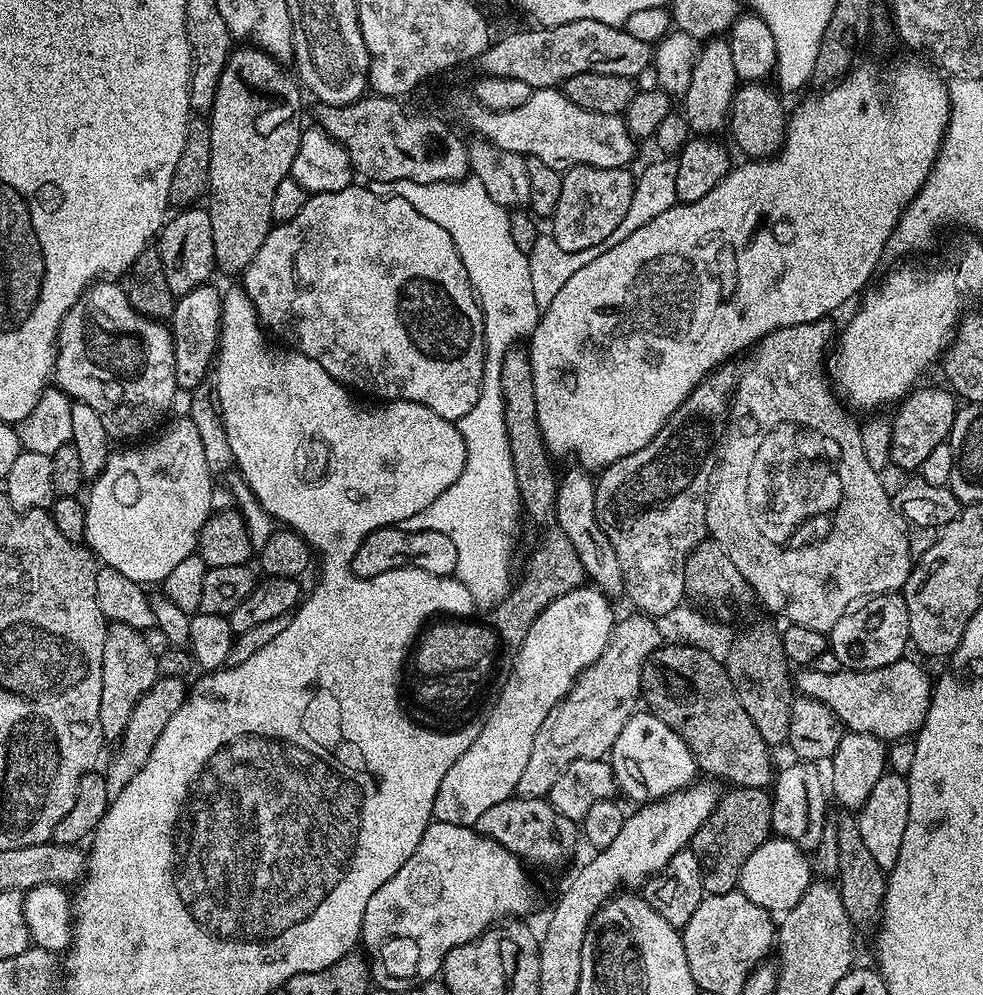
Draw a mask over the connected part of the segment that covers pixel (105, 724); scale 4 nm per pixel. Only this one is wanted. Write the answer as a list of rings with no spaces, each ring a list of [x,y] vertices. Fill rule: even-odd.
[[[109,623],[106,642],[102,646],[102,702],[98,705],[98,720],[105,741],[119,741],[126,730],[126,722],[130,722],[130,716],[134,714],[134,708],[146,690],[154,686],[160,676],[157,659],[146,647],[146,638],[141,629]]]

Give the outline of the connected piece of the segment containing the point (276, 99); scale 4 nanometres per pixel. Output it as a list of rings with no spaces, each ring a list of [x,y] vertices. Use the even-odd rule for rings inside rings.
[[[240,46],[228,57],[226,66],[218,78],[214,102],[210,109],[210,174],[206,189],[206,207],[210,214],[210,226],[214,230],[214,258],[222,273],[242,274],[254,262],[268,231],[274,226],[272,203],[282,181],[289,179],[294,166],[294,154],[298,154],[298,142],[306,127],[300,121],[304,112],[304,100],[300,97],[301,85],[281,61],[260,48]]]

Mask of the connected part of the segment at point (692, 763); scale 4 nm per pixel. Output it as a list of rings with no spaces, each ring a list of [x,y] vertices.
[[[647,710],[637,711],[626,726],[622,726],[622,734],[618,734],[610,753],[610,763],[612,773],[616,775],[617,789],[637,800],[635,803],[640,806],[687,788],[698,776],[696,759],[690,754],[686,742],[682,742],[666,722]]]

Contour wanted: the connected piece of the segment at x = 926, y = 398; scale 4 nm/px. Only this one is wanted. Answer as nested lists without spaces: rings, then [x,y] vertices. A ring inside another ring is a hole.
[[[917,387],[899,403],[896,417],[891,417],[892,458],[891,463],[900,468],[919,470],[930,452],[939,444],[945,443],[952,435],[952,423],[958,411],[958,400],[947,387]]]

